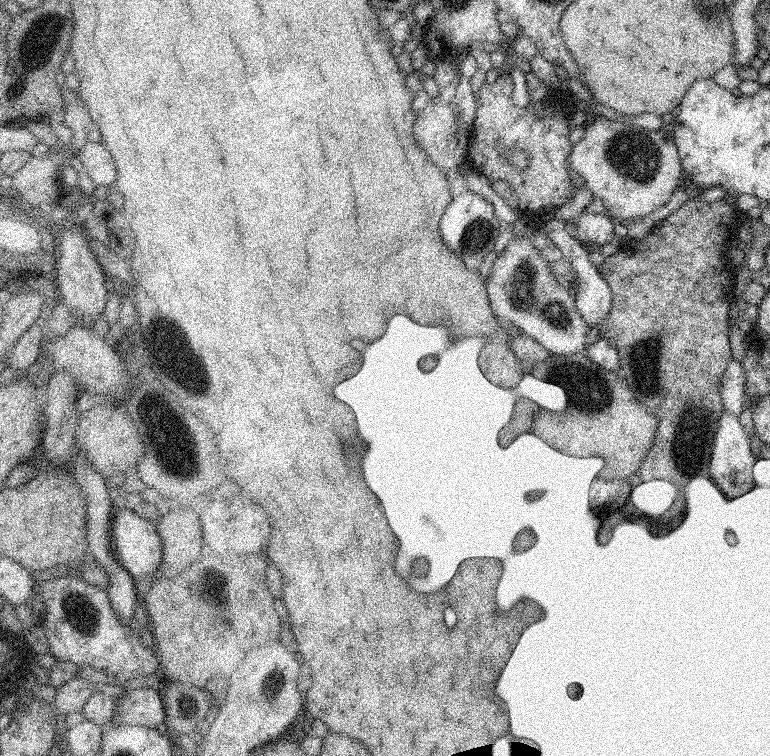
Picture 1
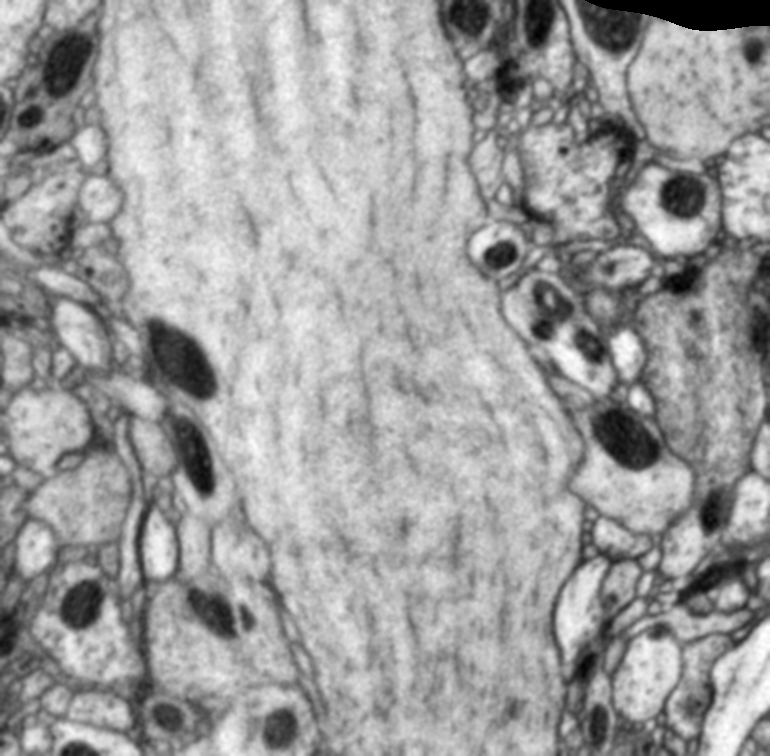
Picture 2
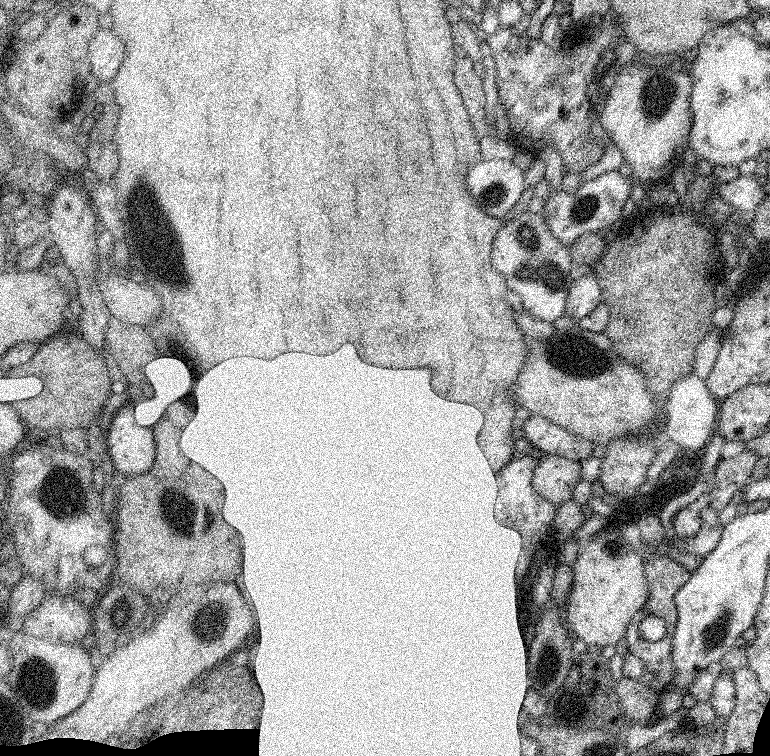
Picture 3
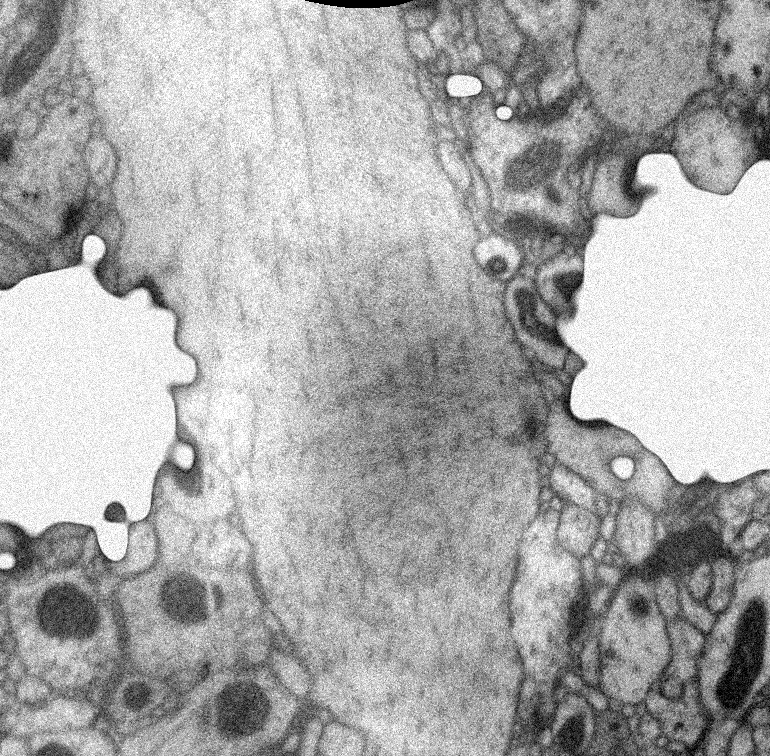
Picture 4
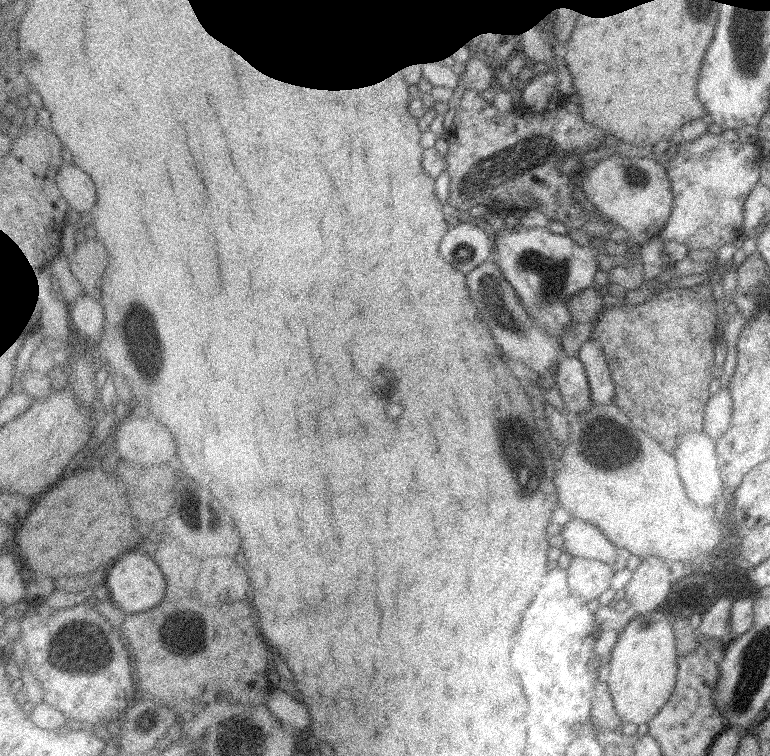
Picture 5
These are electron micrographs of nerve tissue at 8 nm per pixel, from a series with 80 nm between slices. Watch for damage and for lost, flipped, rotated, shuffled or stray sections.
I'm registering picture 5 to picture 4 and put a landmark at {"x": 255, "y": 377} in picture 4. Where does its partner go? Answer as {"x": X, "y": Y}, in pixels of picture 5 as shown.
{"x": 250, "y": 405}

